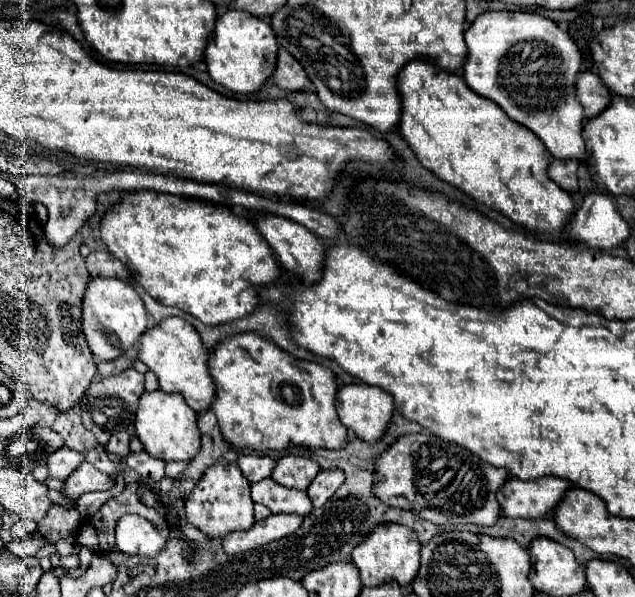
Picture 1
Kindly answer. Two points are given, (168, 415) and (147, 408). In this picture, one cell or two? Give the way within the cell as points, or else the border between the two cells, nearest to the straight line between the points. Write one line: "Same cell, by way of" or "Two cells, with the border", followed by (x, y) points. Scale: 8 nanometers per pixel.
Same cell, by way of (150, 415)

